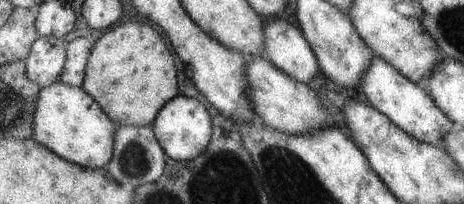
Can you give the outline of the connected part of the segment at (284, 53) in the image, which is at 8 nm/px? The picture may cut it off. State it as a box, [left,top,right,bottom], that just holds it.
[264,18,321,84]

